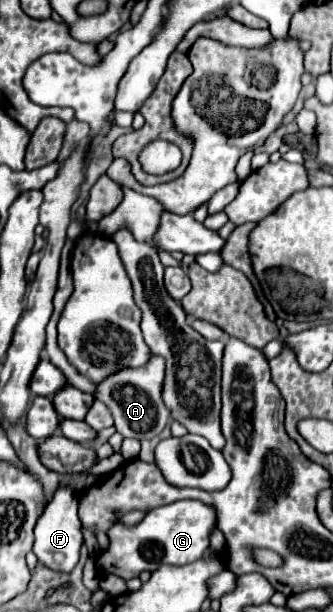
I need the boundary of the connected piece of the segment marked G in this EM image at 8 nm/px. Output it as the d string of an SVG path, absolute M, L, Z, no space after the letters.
M178 500L166 506L158 506L150 510L142 522L138 522L132 528L116 524L114 530L110 530L110 548L102 552L96 560L102 574L116 574L124 580L136 578L142 570L156 570L158 564L172 564L172 566L184 566L208 550L210 532L216 528L216 510L210 504L202 504L200 500Z

